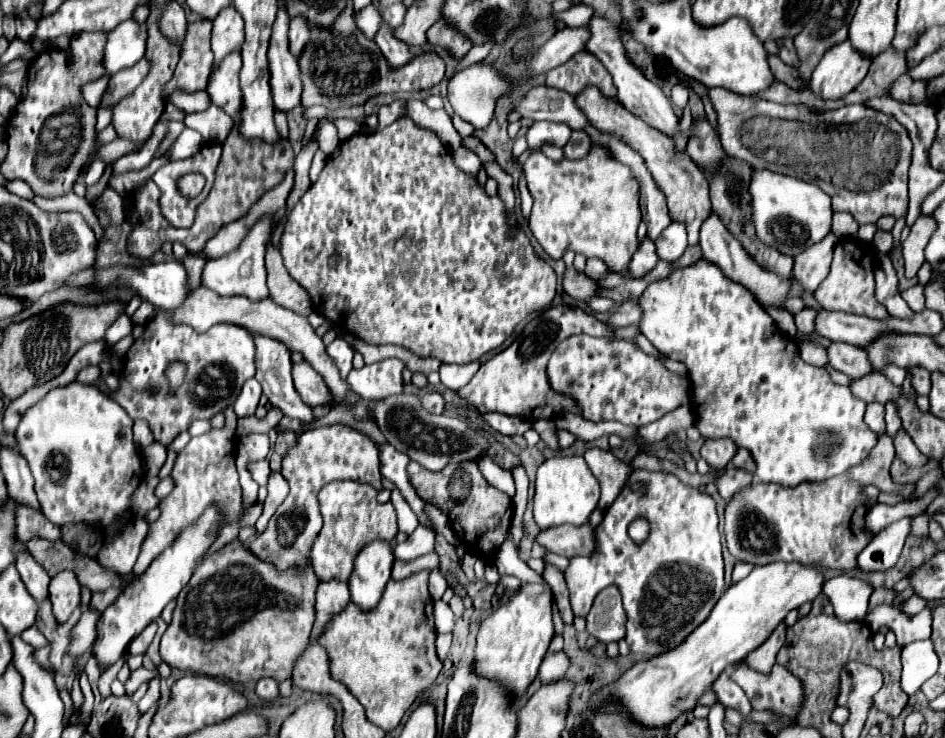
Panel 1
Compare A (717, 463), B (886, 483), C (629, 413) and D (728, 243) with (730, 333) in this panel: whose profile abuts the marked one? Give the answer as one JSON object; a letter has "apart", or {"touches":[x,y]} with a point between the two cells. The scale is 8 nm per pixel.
{"A":{"touches":[724,437]},"B":{"touches":[866,456]},"C":{"touches":[689,390]},"D":{"touches":[735,282]}}

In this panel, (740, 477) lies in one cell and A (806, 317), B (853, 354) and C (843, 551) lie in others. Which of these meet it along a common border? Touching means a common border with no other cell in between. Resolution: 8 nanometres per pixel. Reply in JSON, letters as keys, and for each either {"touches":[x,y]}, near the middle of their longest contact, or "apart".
{"A":"apart","B":"apart","C":{"touches":[741,489]}}

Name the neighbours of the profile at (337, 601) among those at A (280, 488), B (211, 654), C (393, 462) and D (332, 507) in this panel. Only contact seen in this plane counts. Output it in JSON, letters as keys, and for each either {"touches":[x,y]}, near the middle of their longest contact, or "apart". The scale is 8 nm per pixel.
{"A":"apart","B":{"touches":[315,611]},"C":"apart","D":{"touches":[333,579]}}

